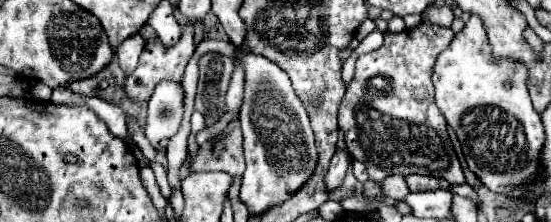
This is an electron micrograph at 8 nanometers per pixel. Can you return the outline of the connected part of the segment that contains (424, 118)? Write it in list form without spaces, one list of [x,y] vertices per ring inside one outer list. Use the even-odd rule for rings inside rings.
[[[423,21],[415,29],[405,29],[401,33],[391,33],[385,31],[385,41],[379,49],[359,55],[355,63],[355,77],[341,101],[339,107],[339,127],[345,131],[345,143],[349,145],[349,151],[353,159],[361,161],[367,165],[369,177],[373,181],[383,181],[389,175],[401,173],[419,173],[419,175],[433,175],[447,179],[451,185],[453,183],[465,183],[459,159],[451,147],[449,133],[447,133],[447,123],[445,117],[439,113],[433,97],[433,83],[431,83],[431,73],[437,55],[449,47],[449,41],[453,39],[453,31],[447,27],[433,25],[429,21]],[[367,87],[375,87],[377,95],[387,97],[387,103],[377,103],[377,101],[365,101],[363,97],[367,95]]]

